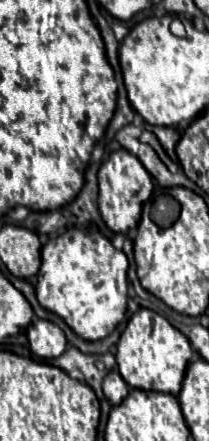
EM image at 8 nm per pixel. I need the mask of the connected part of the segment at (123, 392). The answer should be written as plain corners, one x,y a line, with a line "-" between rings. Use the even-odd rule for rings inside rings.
113,368
113,370
105,376
105,380
103,380
103,392
105,392
105,396
107,396
107,400
109,400
111,404
119,404
119,402
127,396
129,386
125,384
125,380
123,380
121,374
117,372
117,368

